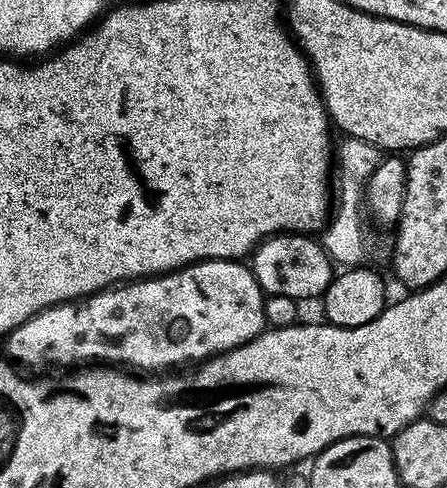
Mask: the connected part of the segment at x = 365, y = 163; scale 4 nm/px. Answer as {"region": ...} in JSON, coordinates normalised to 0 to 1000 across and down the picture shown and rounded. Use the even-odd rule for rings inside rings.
{"region":[[[772,281],[767,289],[770,293],[763,299],[758,293],[747,307],[747,428],[720,473],[720,494],[725,512],[745,539],[770,549],[796,549],[823,520],[823,488],[814,482],[819,439],[810,428],[814,381],[837,344],[846,344],[855,309],[843,299],[830,299],[799,283]]]}

